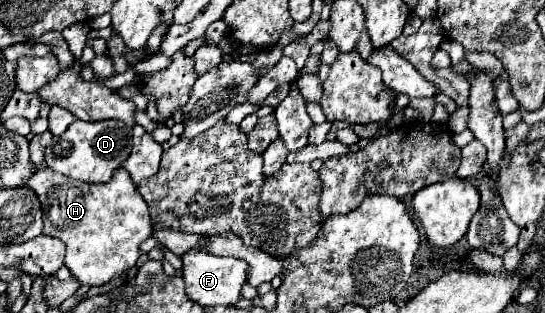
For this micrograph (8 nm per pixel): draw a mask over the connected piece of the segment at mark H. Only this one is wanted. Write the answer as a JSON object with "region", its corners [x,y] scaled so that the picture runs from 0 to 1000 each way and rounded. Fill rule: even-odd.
{"region":[[[79,527],[42,578],[42,597],[61,604],[75,642],[79,751],[97,751],[116,776],[127,770],[119,847],[152,911],[193,911],[240,859],[255,827],[255,783],[281,744],[273,661],[226,534],[193,591],[156,591]]]}

